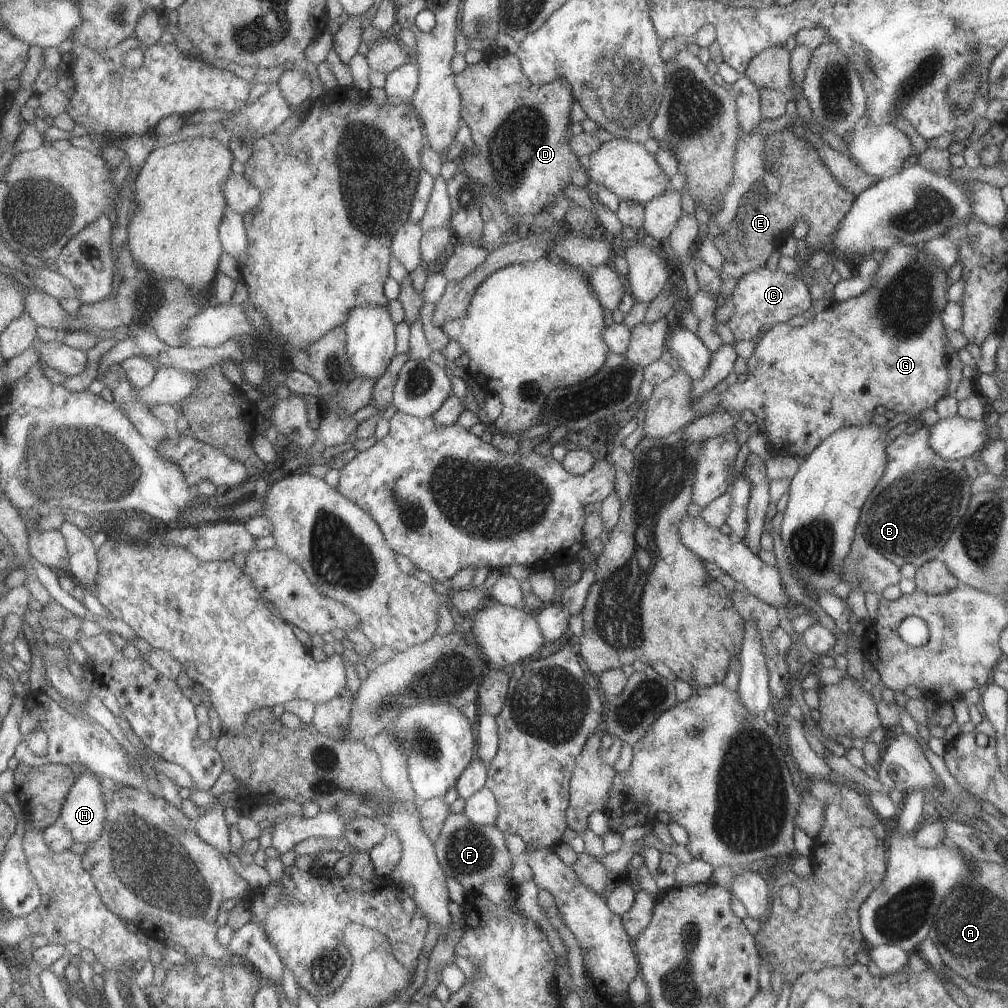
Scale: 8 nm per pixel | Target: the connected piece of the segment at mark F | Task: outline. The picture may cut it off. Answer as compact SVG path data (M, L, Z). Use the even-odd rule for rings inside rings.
M462 812L448 814L438 839L433 843L437 862L446 877L455 879L466 889L479 890L485 881L510 876L514 858L505 847L504 834L495 826L472 823Z

